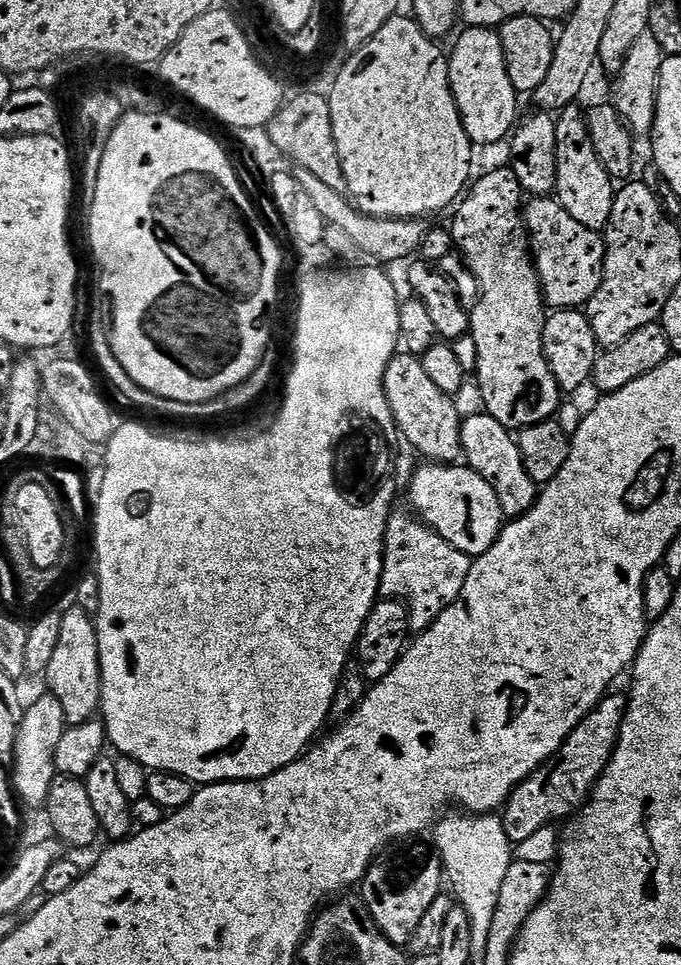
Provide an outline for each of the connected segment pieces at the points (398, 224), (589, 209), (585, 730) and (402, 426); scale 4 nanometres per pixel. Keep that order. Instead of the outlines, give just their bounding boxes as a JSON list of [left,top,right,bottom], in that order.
[[294,168,430,265],[555,105,614,232],[504,691,628,846],[384,354,462,464]]

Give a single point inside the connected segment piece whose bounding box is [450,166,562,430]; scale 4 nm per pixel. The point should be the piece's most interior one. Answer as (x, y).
(519, 389)

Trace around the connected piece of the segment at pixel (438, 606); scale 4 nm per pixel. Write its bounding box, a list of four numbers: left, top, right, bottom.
[380,510,473,633]

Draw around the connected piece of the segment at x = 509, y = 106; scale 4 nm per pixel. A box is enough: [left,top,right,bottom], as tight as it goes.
[448,27,518,145]

